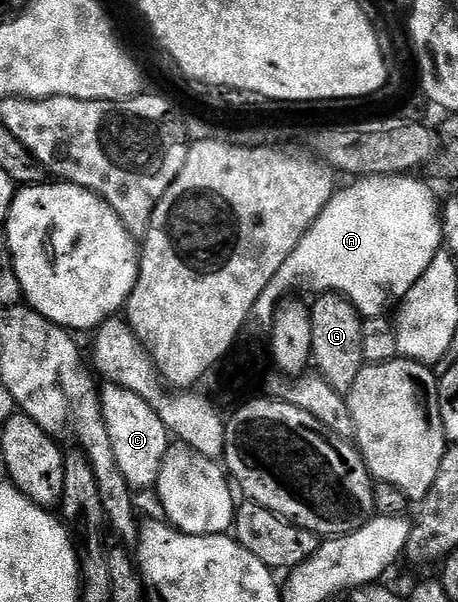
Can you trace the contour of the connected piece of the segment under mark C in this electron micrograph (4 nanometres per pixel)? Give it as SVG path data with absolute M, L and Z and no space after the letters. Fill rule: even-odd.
M103 383L100 388L100 401L104 426L116 458L116 466L130 483L131 489L153 489L158 481L158 470L168 447L168 429L162 420L159 409L119 384Z

